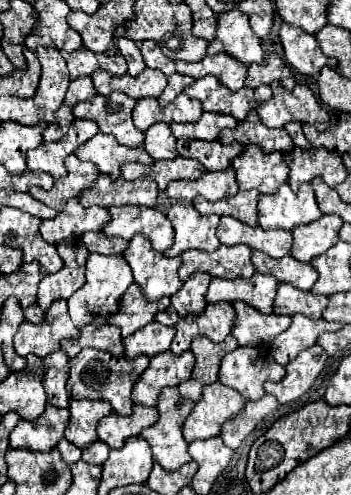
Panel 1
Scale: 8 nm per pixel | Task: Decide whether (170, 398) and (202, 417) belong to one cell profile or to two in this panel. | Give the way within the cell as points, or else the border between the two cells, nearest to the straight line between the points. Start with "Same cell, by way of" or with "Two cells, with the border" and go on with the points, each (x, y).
Two cells, with the border (190, 443), (183, 436), (182, 429), (187, 418), (192, 414), (196, 403)

